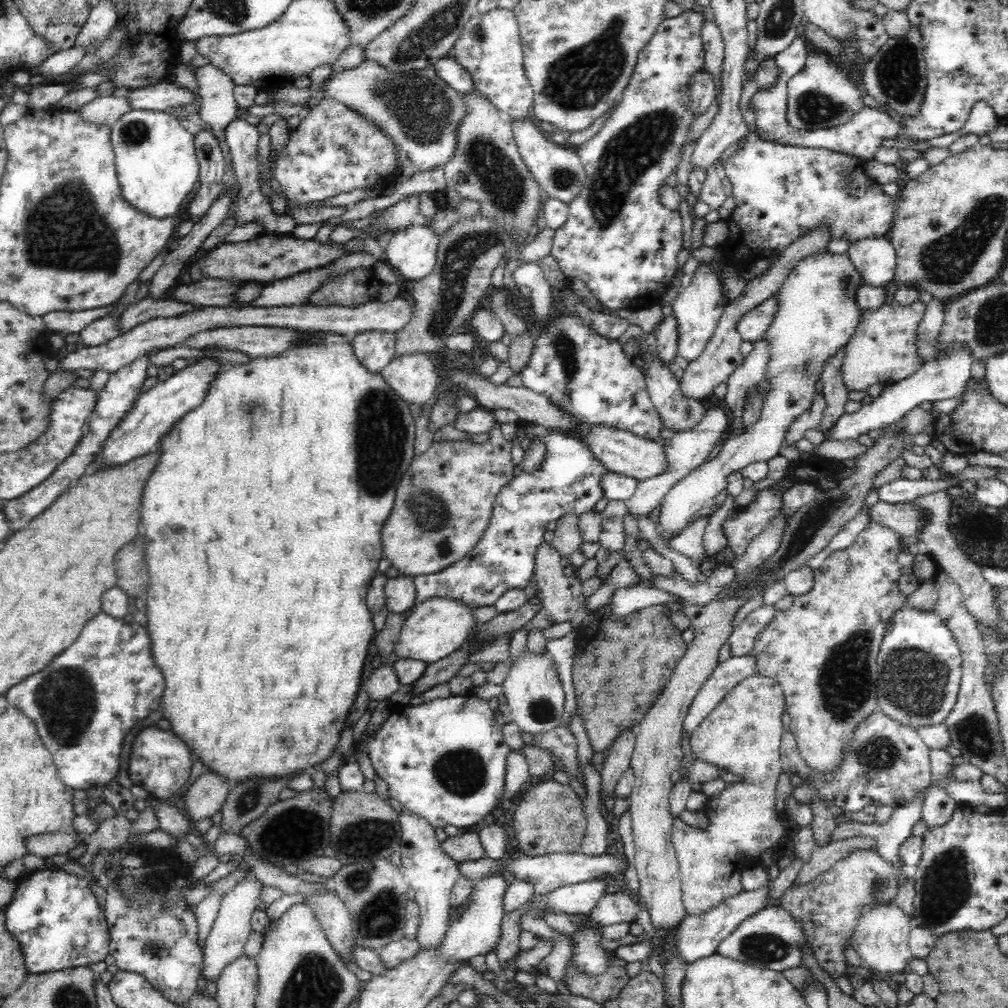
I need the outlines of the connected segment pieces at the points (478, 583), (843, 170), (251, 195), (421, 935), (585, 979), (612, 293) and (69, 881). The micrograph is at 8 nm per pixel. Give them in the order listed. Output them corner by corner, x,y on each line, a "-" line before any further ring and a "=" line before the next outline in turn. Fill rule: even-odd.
518,421
515,427
514,436
509,440
509,443
512,445
520,443
522,436
525,436
525,440
529,440
531,443
534,442
534,438
541,440
544,443
543,461
534,472
518,472
518,476
514,476
507,484
507,488
498,493
488,526
468,556
462,557
458,562
443,568
440,572
413,577
415,586
414,607
417,607
418,603
425,602
426,599
446,598
454,599
455,602
462,603
464,607
477,609
494,605
497,598
513,588
524,590
524,587
530,584
530,580
534,576
536,552
538,552
540,544
544,542
543,536
547,530
547,524
568,514
577,517
588,514
588,512
595,510
595,504
605,498
602,476
606,476
609,470
602,466
598,459
594,458
590,452
590,447
586,446
582,438
579,438
579,434
561,434
558,431
546,430
546,427
530,421
=
758,140
751,141
738,150
726,164
726,175
732,183
732,198
736,208
727,219
729,233
721,246
724,258
720,262
706,262
706,267
716,275
716,281
720,283
723,301
726,304
729,302
724,295
723,273
726,266
733,267
742,274
753,266
754,260
760,260
764,252
780,256
796,240
818,228
827,230
828,240
844,238
849,245
866,238
888,237
896,214
897,200
896,197
886,195
880,182
867,176
867,162
841,152
780,147
773,142
=
235,117
226,125
226,132
224,132
224,140
226,146
230,151
230,158
232,159
233,171
237,177
236,180
236,196
232,202
231,214
237,216
237,225
244,224
249,220
255,218
264,218
267,222
266,231
276,231
278,233
292,234
292,231
297,224
292,218
285,216
278,216
271,214
271,206
268,200
261,194
258,186
259,162
258,162
258,144
260,134
257,130
257,125
248,123
245,119
=
404,810
400,815
402,855
401,868
407,884
416,891
415,903
419,906
419,927
417,941
424,949
435,948
441,943
443,934
450,925
450,896
455,880
460,877
455,861
440,850
434,827
425,819
=
610,955
607,968
601,975
588,975
584,971
578,971
572,961
568,961
568,968
564,982
570,994
579,994
596,1000
602,1004
610,999
616,999
622,989
629,981
628,973
625,971
624,960
616,955
=
693,10
684,11
680,16
666,17
666,20
663,20
662,24
659,24
658,30
651,37
651,40
643,46
642,52
638,56
638,62
634,68
634,74
632,74
630,82
626,85
619,100
611,108
607,120
602,124
602,128
588,142
574,148
585,169
586,180
583,182
583,188
580,194
567,205
569,211
567,221
554,232
551,255
558,263
558,268
564,275
566,284
574,280
582,281
584,286
588,288
590,296
596,299
596,302
600,304
601,308
634,309
642,307
650,308
650,306
658,305
661,302
661,295
670,287
668,280
672,281
672,277
677,272
676,258
678,258
678,254
680,254
682,249
681,215
680,212
670,211
661,204
659,188
664,186
665,180
671,174
677,174
680,152
689,144
693,132
694,120
700,115
694,113
691,105
692,97
689,93
691,77
704,69
705,54
701,35
704,22
707,22
704,15
=
59,867
32,870
18,878
14,899
4,908
6,930
21,946
29,974
87,966
109,952
109,928
89,883

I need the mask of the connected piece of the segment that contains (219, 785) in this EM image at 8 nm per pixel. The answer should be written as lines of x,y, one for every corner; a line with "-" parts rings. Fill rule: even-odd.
212,772
201,774
180,797
189,822
195,824
220,811
230,788
219,775

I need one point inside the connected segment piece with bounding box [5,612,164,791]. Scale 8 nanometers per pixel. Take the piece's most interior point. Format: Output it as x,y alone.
84,702

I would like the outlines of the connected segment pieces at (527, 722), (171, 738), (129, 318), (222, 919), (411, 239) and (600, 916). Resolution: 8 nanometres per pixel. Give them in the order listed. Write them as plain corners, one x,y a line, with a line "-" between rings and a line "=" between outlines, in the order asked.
529,653
511,664
507,680
502,684
504,696
509,704
510,718
518,724
519,731
536,737
542,732
550,732
562,722
565,706
565,693
553,667
551,656
537,656
=
156,726
146,727
138,732
132,744
130,762
128,762
128,774
131,784
140,786
148,792
149,796
166,801
188,784
190,778
190,748
186,746
181,737
172,731
161,730
=
147,296
137,303
130,304
122,312
120,327
122,327
122,331
128,332
132,327
148,322
148,320
178,316
179,314
187,313
192,309
197,309
197,306
174,302
168,298
152,299
152,297
=
247,874
242,884
224,896
219,906
218,916
215,918
207,939
203,944
203,965
201,966
200,981
205,987
216,987
222,970
231,961
243,954
244,944
250,934
250,916
256,910
257,896
262,890
262,883
252,874
=
408,226
393,234
387,243
387,263
400,280
421,280
428,277
437,262
440,237
427,226
=
621,893
602,896
602,900
597,902
589,913
590,917
601,926
622,924
622,922
632,923
635,920
637,908
632,898
628,897
631,896

